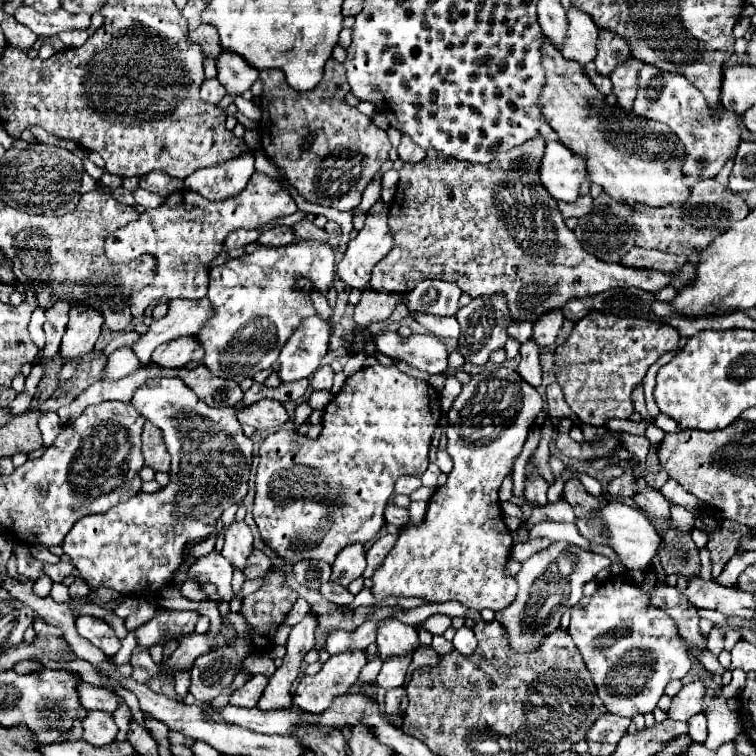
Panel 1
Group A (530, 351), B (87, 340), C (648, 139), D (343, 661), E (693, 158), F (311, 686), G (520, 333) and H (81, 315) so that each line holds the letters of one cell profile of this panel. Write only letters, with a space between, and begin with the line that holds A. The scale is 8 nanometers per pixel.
A
B H
C
D F
E
G

